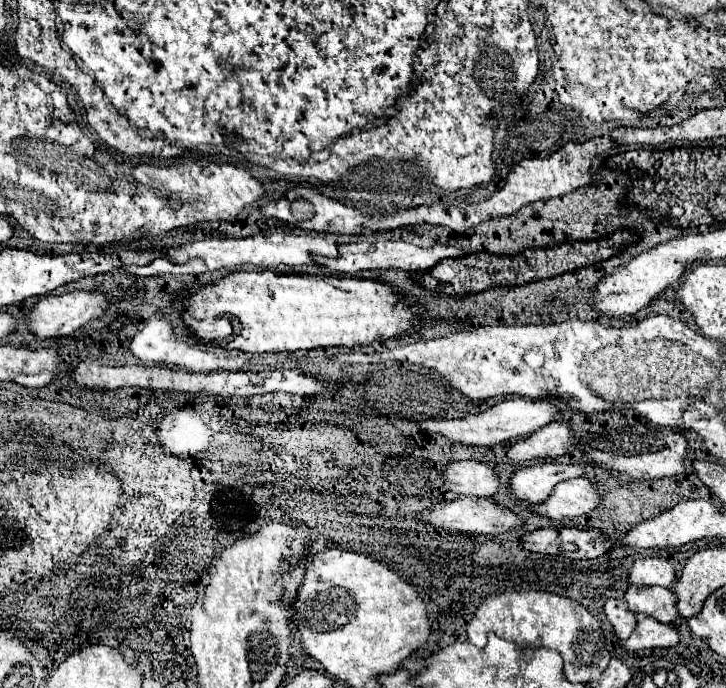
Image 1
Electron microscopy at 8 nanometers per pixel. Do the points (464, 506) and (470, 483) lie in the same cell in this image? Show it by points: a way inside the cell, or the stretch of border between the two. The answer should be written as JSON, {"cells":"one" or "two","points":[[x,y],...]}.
{"cells":"two","points":[[455,498],[491,498]]}

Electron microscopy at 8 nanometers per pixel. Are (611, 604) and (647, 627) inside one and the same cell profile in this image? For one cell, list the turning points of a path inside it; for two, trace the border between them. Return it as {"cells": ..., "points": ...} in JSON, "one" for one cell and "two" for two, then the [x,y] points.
{"cells":"two","points":[[619,640],[625,641],[626,639],[629,639],[632,636],[632,633],[634,633],[634,631],[636,630],[638,617]]}

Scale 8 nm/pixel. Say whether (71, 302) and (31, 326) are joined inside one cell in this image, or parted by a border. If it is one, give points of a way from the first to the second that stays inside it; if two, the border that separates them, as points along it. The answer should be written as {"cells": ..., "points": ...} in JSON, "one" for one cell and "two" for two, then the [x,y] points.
{"cells":"one","points":[[63,318],[40,326]]}

